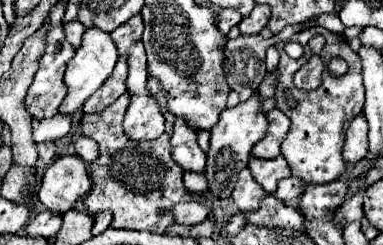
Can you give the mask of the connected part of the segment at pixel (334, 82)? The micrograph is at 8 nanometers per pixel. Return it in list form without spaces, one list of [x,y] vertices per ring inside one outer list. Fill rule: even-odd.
[[[310,27],[298,35],[292,37],[292,41],[298,41],[304,47],[304,55],[300,59],[290,59],[284,51],[286,41],[278,41],[274,47],[280,53],[280,65],[278,65],[278,83],[276,83],[276,107],[286,113],[292,119],[290,131],[286,139],[282,141],[282,155],[288,161],[288,167],[294,177],[300,177],[308,185],[324,185],[330,181],[336,181],[342,171],[346,169],[342,161],[342,143],[346,137],[346,129],[350,121],[364,111],[364,85],[362,85],[362,67],[360,67],[360,57],[350,49],[348,39],[338,33],[330,33],[324,27]],[[314,35],[322,35],[326,39],[326,47],[320,53],[324,57],[324,65],[330,63],[332,57],[342,57],[348,61],[350,71],[342,77],[332,77],[328,71],[322,75],[322,85],[316,91],[302,91],[294,87],[294,73],[296,67],[302,67],[310,57],[312,49],[308,47],[308,41]],[[284,89],[292,91],[292,97],[284,97]]]

